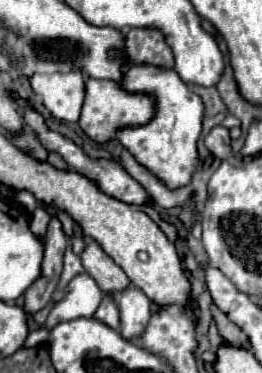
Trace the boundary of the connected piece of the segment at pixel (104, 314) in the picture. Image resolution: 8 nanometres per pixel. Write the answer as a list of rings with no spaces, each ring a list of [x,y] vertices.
[[[105,295],[105,297],[103,297],[103,301],[101,301],[95,317],[97,317],[99,321],[103,321],[105,325],[113,327],[113,329],[119,329],[119,309],[117,309],[117,305],[115,305],[113,295]]]

